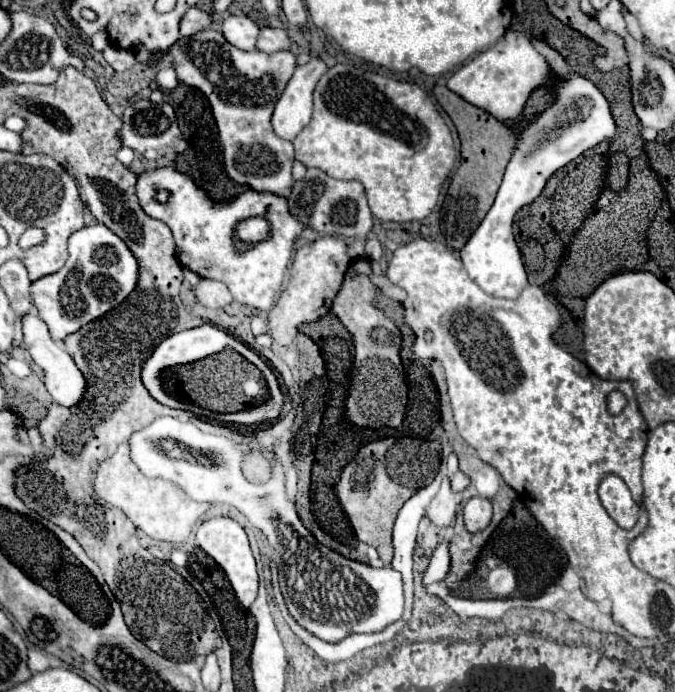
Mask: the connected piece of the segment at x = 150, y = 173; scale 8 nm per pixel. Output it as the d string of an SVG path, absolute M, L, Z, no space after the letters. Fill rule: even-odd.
M151 168L137 176L137 198L147 216L165 222L175 238L175 254L183 268L193 270L201 278L211 278L227 284L233 298L245 306L269 312L275 296L281 290L283 276L293 258L293 244L305 230L287 206L287 200L269 192L247 190L233 200L217 202L203 188L195 186L193 178L175 168ZM157 190L167 190L169 200L155 200ZM263 216L269 222L269 236L251 248L239 252L235 248L235 226L241 220Z

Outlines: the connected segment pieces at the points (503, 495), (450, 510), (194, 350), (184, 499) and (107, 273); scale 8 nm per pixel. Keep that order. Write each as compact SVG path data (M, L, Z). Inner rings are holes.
M433 362L431 364L431 374L433 374L433 380L435 380L435 384L437 384L437 392L439 392L439 410L441 410L441 424L443 424L443 428L445 428L445 432L447 432L447 438L449 438L449 442L451 442L451 446L455 446L455 452L457 452L457 456L459 456L459 468L471 478L471 484L469 484L469 488L463 492L463 502L461 502L461 506L465 504L465 500L469 500L469 498L473 498L473 496L483 496L483 498L489 498L489 500L493 500L495 502L495 498L497 498L497 508L493 508L495 510L495 520L503 520L507 514L509 514L509 510L511 510L511 504L513 504L513 500L517 498L517 494L515 494L515 490L509 486L509 484L505 484L503 482L503 478L501 478L501 474L493 468L493 466L489 466L489 464L485 464L479 456L477 456L477 452L457 434L457 428L455 428L455 422L453 422L453 412L451 412L451 406L449 406L449 396L447 396L447 384L445 384L445 372L443 372L443 366L441 366L441 362Z
M445 480L439 494L433 498L433 502L429 504L427 508L427 516L439 524L439 526L451 526L453 520L455 520L455 512L457 512L457 506L461 502L461 496L455 494L451 488L449 488L449 482Z
M203 324L203 326L197 326L197 328L189 328L189 330L183 330L179 334L173 334L169 336L165 342L161 342L161 346L155 348L155 354L145 362L143 366L143 382L147 386L147 390L151 392L153 398L157 398L157 402L165 404L165 406L171 406L171 408L181 408L181 410L189 410L201 418L207 418L211 422L253 422L253 420L263 420L263 406L257 404L253 408L245 408L245 410L239 410L239 412L225 412L225 414L219 414L219 412L213 412L209 408L201 408L197 404L191 404L187 400L179 400L177 396L173 396L171 388L169 388L169 372L179 368L179 366L187 366L187 364L195 364L199 360L205 360L207 356L211 354L217 354L225 348L231 348L233 346L233 336L225 336L225 330L221 330L219 326L215 324Z
M121 444L109 460L101 462L95 480L95 494L101 500L121 508L127 518L153 540L165 540L175 544L185 542L209 510L209 504L191 500L181 486L163 478L147 478L145 474L141 474L141 470L133 464L129 456L129 444Z
M105 224L77 230L69 238L69 260L57 274L49 274L31 284L33 306L47 322L53 340L63 340L97 316L119 306L139 282L139 264L129 246Z

